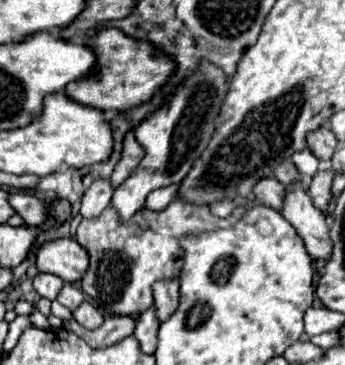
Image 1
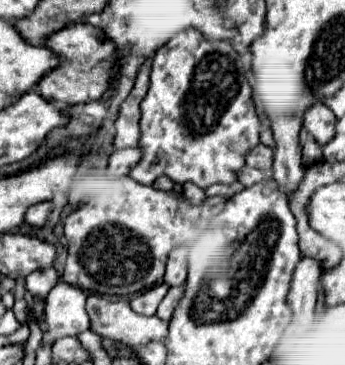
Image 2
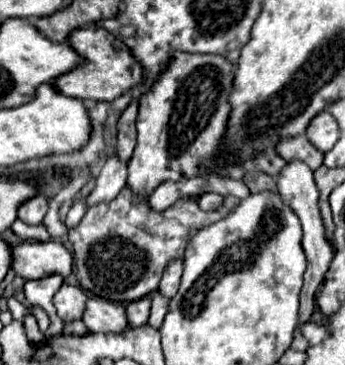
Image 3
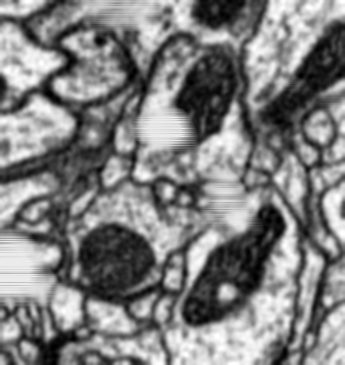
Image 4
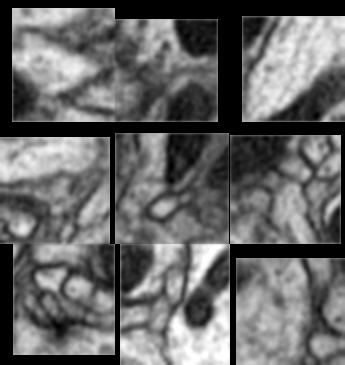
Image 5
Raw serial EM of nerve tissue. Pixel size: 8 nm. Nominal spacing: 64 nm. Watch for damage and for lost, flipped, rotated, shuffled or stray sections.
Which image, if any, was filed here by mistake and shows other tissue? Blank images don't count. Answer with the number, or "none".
none

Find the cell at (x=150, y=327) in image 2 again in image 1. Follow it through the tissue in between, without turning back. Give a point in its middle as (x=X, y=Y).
(x=89, y=317)

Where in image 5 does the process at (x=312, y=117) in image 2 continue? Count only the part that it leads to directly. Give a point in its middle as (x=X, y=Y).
(x=316, y=147)

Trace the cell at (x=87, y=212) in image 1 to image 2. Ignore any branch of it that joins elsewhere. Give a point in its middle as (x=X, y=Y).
(x=121, y=162)

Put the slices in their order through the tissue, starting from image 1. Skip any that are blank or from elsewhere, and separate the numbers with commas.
1, 5, 3, 4, 2

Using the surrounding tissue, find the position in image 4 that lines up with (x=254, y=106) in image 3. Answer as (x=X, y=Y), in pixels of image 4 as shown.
(x=257, y=106)

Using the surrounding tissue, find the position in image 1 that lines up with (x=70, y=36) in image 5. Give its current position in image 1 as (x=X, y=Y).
(x=50, y=31)

